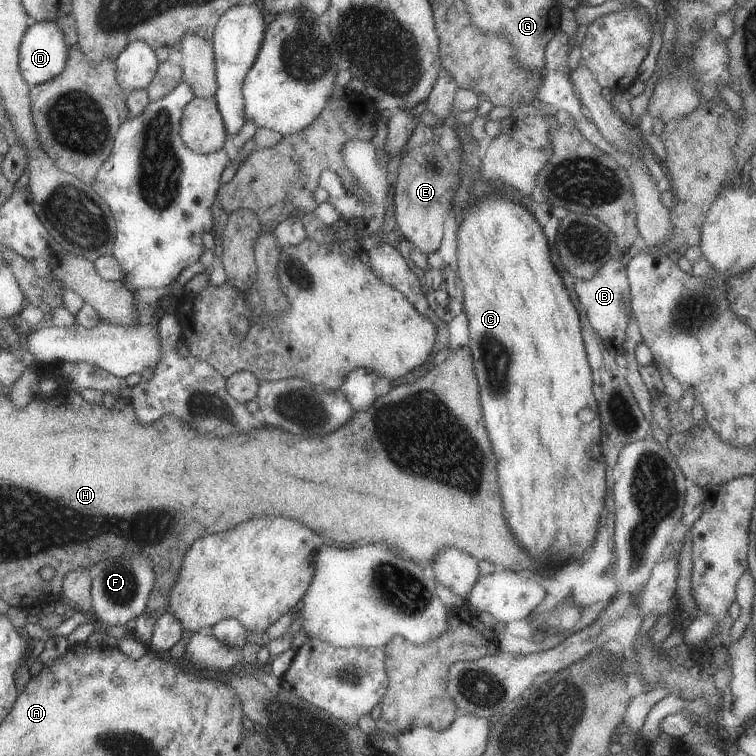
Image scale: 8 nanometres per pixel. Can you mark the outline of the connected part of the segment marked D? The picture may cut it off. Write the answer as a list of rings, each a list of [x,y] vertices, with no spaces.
[[[56,20],[34,22],[19,45],[18,66],[28,85],[50,81],[64,68],[69,47]]]

